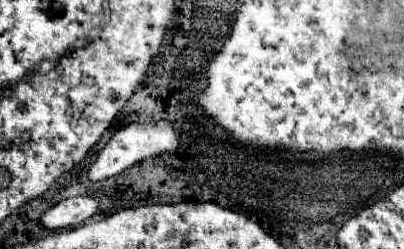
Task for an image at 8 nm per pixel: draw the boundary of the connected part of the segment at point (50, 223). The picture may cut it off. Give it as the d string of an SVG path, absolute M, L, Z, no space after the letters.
M78 195L78 197L70 197L52 205L40 217L40 225L50 231L74 229L74 227L80 227L82 221L90 219L96 211L98 211L98 201L94 197Z

